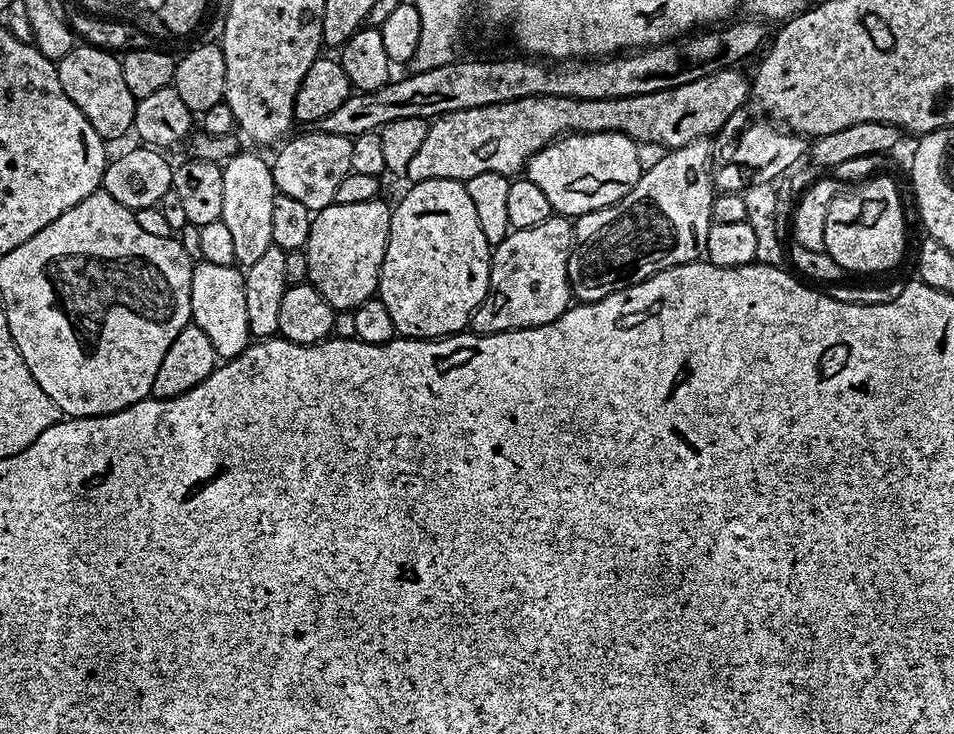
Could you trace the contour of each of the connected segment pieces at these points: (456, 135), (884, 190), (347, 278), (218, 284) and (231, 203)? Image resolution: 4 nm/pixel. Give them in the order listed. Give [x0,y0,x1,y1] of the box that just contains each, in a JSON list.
[[406,68,749,182],[824,176,904,274],[306,198,392,310],[190,261,252,361],[222,150,278,266]]

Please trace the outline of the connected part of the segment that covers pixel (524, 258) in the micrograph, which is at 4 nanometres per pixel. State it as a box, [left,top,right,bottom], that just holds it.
[471,214,574,336]

